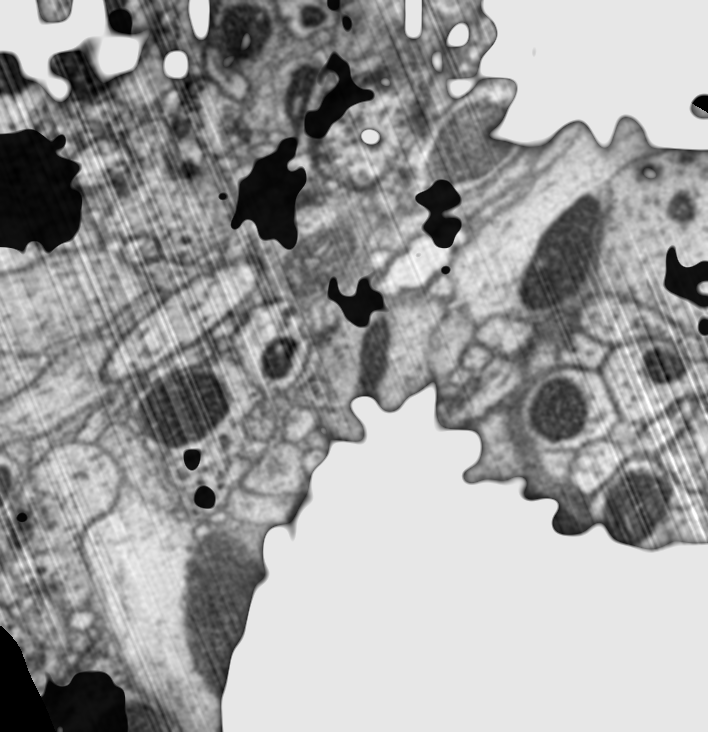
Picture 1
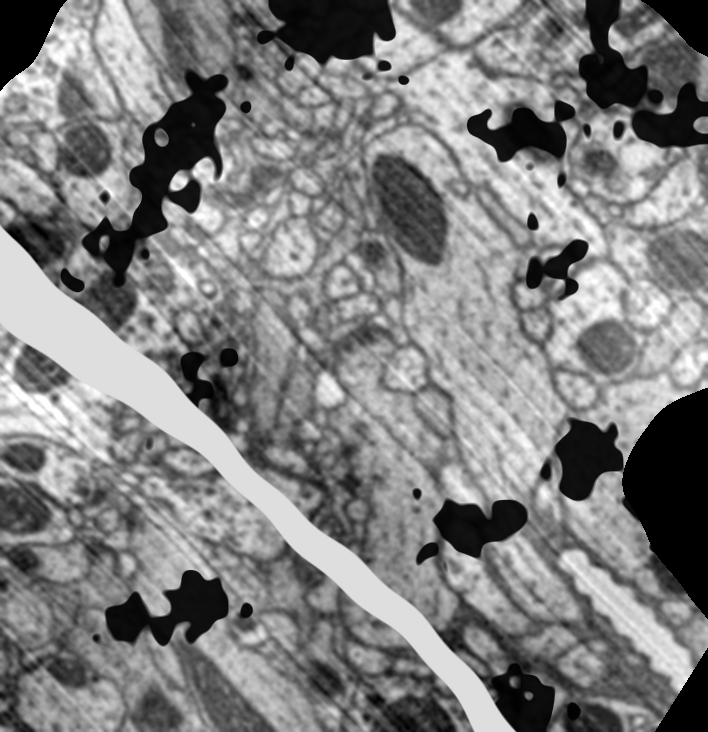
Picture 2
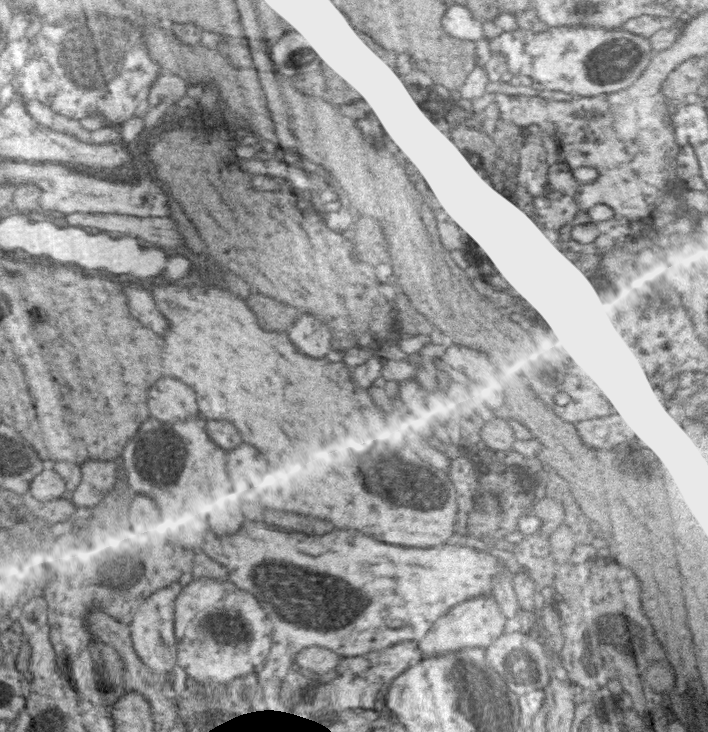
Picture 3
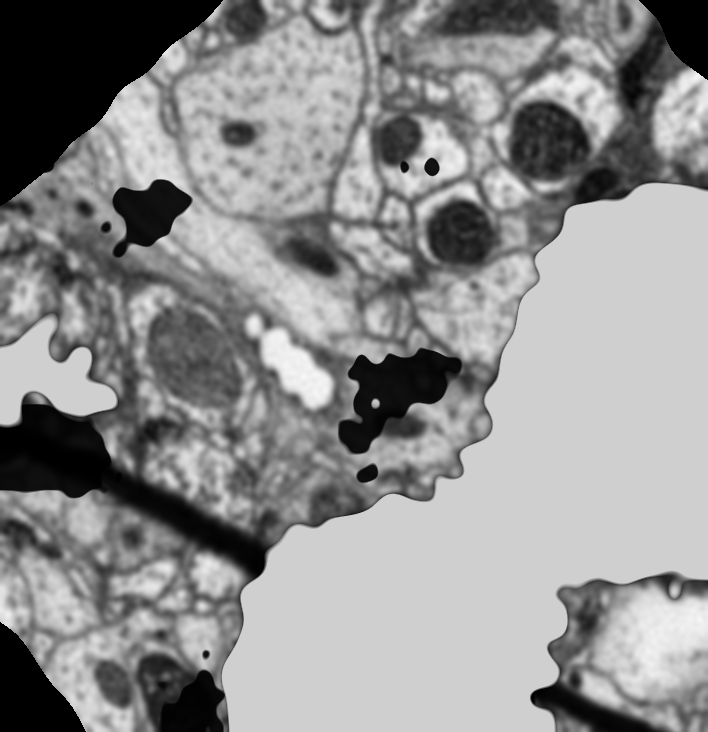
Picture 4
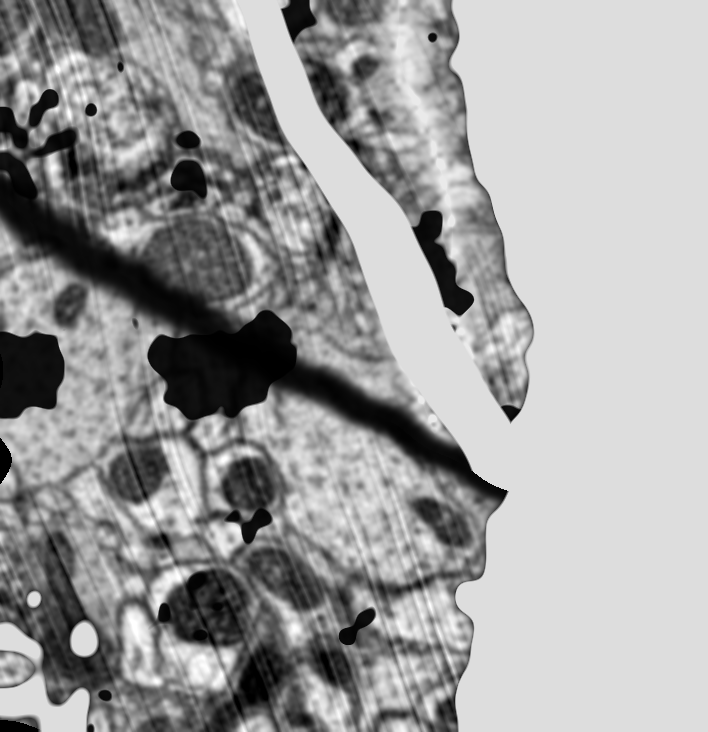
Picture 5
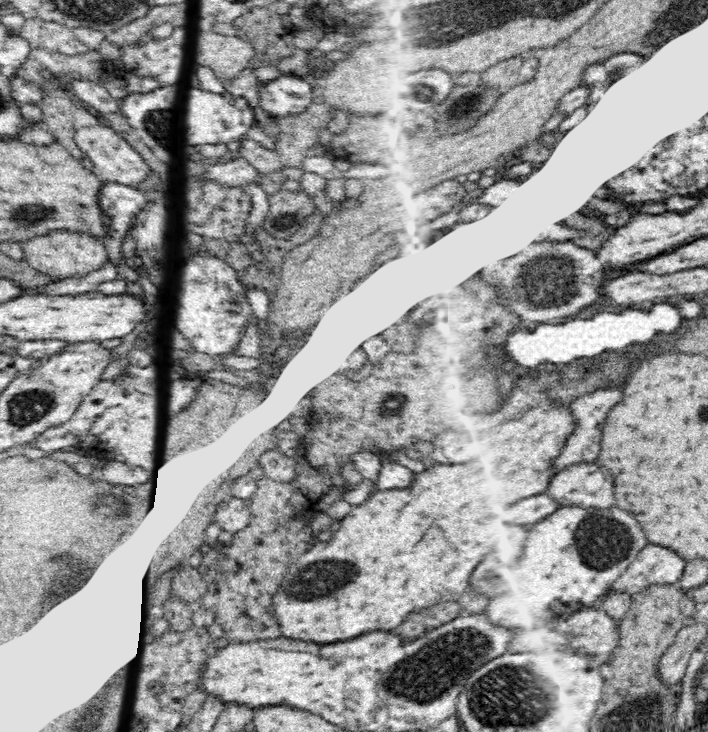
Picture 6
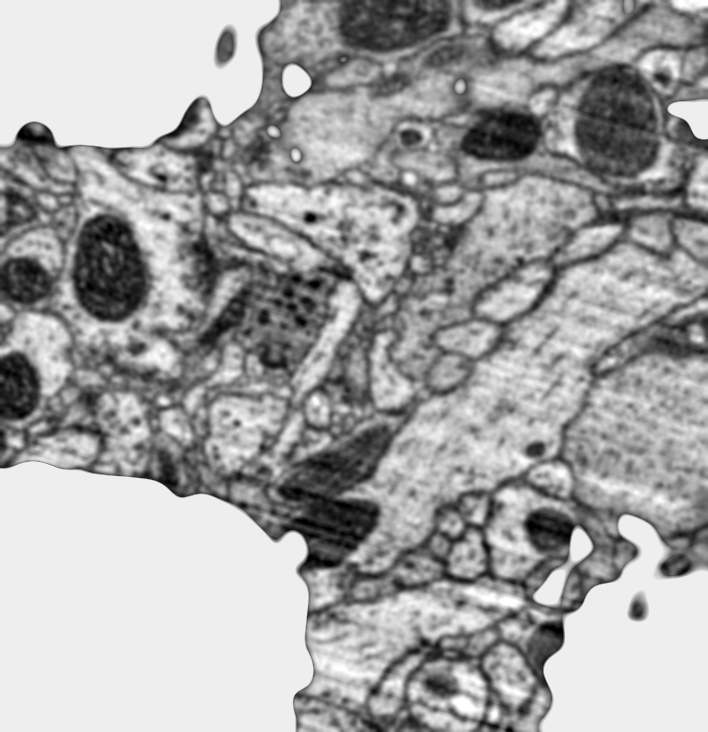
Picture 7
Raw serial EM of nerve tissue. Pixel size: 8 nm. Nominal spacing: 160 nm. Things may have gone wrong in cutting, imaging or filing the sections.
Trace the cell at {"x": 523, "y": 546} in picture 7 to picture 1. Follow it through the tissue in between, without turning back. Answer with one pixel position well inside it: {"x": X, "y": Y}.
{"x": 648, "y": 379}

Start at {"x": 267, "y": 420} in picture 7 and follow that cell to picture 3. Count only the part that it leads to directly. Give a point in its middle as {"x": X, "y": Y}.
{"x": 471, "y": 364}

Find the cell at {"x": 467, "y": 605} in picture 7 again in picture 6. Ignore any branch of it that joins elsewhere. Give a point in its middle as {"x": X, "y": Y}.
{"x": 370, "y": 684}

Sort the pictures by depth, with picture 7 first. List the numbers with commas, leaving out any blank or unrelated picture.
7, 2, 3, 6, 5, 4, 1

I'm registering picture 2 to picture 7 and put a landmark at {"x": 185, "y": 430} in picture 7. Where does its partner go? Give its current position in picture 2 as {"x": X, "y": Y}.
{"x": 248, "y": 225}

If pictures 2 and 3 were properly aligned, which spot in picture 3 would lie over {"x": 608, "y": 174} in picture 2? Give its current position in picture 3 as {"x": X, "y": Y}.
{"x": 221, "y": 608}

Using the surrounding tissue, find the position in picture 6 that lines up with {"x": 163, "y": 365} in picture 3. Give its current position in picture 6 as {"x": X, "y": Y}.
{"x": 601, "y": 441}

